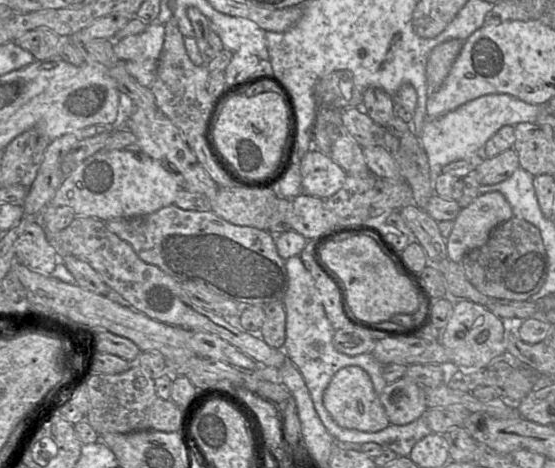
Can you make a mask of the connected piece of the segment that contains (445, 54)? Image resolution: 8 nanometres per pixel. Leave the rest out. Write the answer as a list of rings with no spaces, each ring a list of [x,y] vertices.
[[[452,39],[438,45],[429,54],[426,66],[429,95],[443,85],[463,44],[464,40]]]

